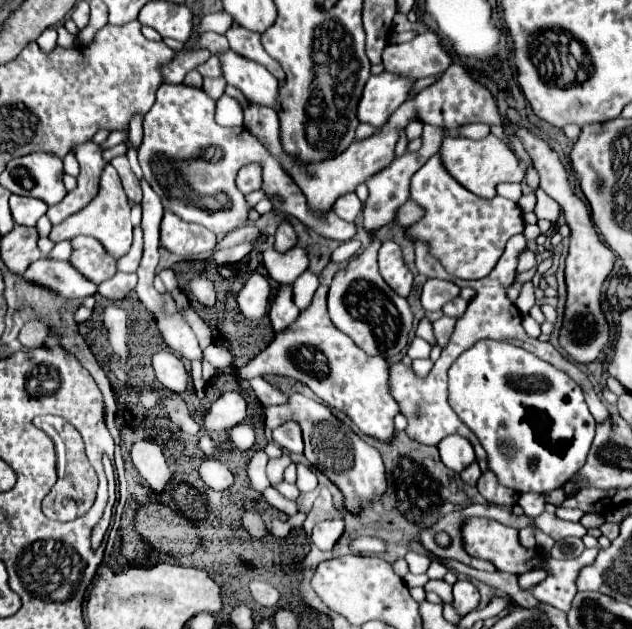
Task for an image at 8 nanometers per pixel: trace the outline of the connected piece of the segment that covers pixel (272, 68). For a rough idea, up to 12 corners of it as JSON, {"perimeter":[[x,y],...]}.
{"perimeter":[[245,27],[225,33],[231,51],[263,65],[279,83],[285,73],[263,49],[259,33]]}

